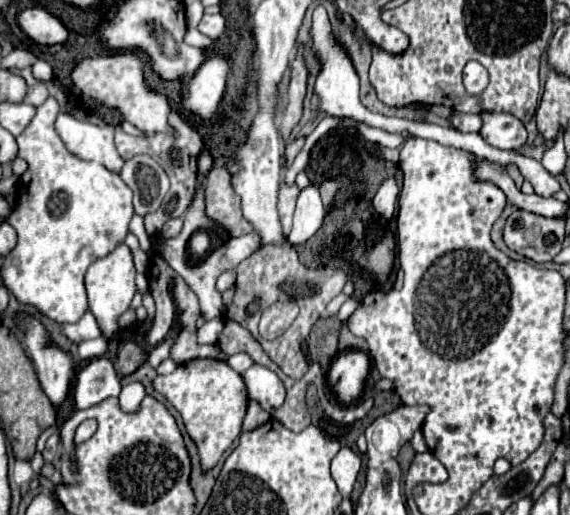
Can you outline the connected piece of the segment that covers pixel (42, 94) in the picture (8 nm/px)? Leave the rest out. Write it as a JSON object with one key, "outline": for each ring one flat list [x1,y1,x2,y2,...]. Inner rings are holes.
{"outline":[[37,84,35,88,31,88,31,92,29,92,29,96,25,98,25,102,31,104,31,106,41,106,47,98,49,98,47,88,45,88,43,84]]}

